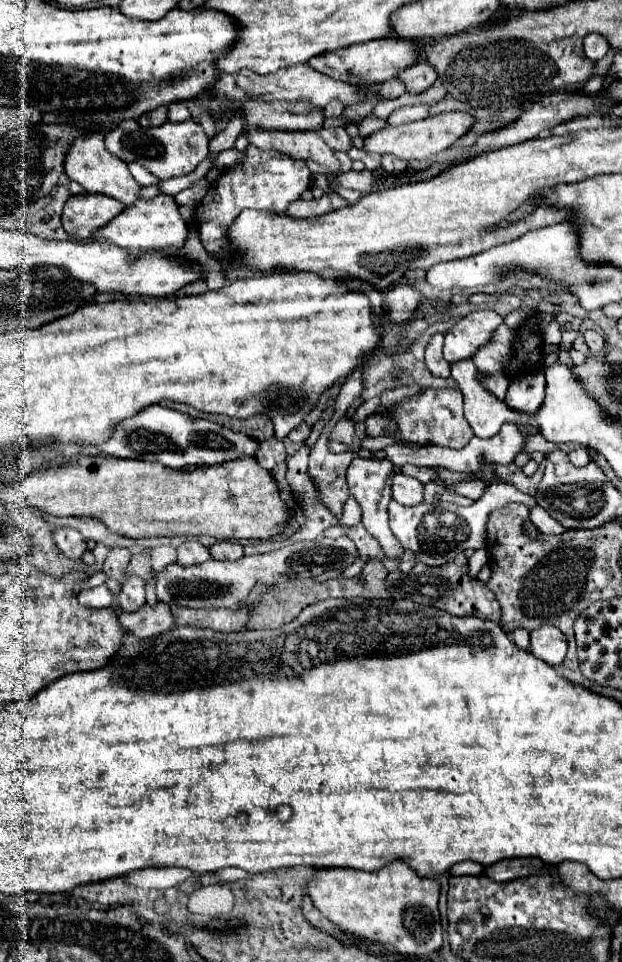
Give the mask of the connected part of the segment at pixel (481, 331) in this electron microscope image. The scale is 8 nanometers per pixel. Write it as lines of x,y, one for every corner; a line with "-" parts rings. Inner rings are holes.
471,312
461,318
455,328
445,334
443,358
449,364
471,358
493,338
499,324
503,324
503,318
497,312

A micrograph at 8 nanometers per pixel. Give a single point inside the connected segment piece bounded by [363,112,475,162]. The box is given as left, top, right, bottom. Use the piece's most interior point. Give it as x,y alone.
417,140

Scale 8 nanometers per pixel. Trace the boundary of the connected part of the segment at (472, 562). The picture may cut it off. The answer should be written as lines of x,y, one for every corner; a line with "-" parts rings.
479,548
479,550
475,550
473,556
469,558
469,572
471,572
473,576
477,576
479,570
481,570
483,566
487,566
487,564
489,564
489,552
487,552
485,548

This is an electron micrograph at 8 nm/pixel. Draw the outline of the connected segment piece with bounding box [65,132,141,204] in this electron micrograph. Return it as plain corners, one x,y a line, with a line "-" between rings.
91,132
87,138
75,138
65,152
65,174
67,174
69,180
79,182
85,188
85,192
105,194
105,196
111,196
119,202
131,204
139,198
141,184
137,184
137,180
131,176
127,164
123,160
115,158
105,148
103,140
105,138
103,138
101,132

